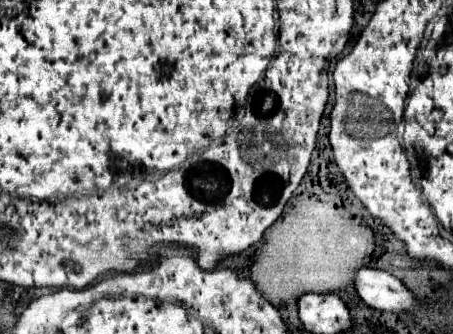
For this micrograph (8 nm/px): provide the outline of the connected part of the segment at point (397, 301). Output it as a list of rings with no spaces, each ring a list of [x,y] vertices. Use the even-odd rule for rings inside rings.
[[[362,266],[354,272],[356,294],[370,306],[388,312],[416,312],[418,300],[412,292],[392,274]]]

